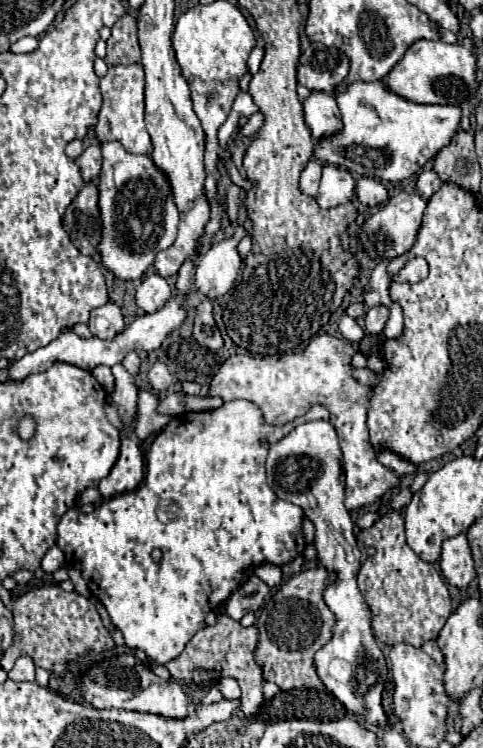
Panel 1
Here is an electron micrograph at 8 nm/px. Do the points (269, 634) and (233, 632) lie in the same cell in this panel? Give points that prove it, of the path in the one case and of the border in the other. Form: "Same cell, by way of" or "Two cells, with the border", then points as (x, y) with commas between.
Two cells, with the border (255, 625), (259, 630), (259, 640), (254, 652), (254, 660), (257, 661), (257, 665), (262, 669), (262, 676), (265, 681)

